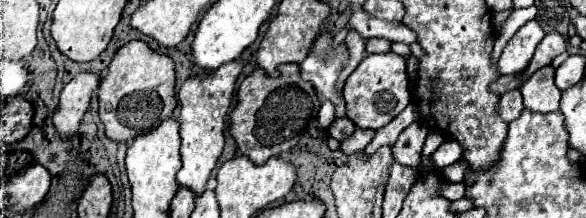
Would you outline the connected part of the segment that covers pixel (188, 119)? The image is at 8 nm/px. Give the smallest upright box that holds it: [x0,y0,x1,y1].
[176,60,244,196]

